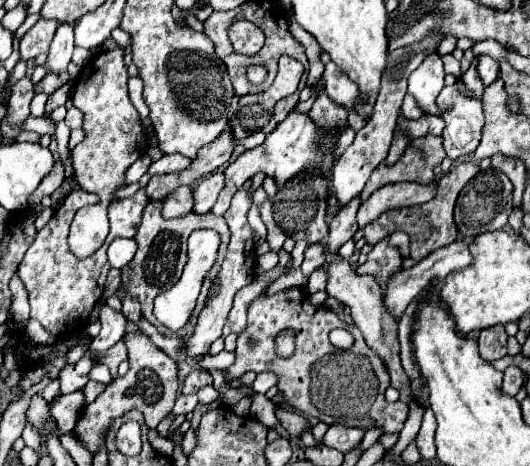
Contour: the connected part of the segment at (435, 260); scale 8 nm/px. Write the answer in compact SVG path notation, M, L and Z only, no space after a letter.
M457 239L455 243L447 245L447 247L441 247L439 251L433 251L431 255L427 255L423 261L415 263L411 269L401 269L395 279L389 281L387 285L387 293L383 295L383 301L389 309L389 313L399 319L401 313L407 309L407 305L431 283L431 279L437 279L439 283L449 275L449 273L455 273L455 271L461 271L465 267L469 267L473 263L473 255L471 255L471 243L473 239Z

